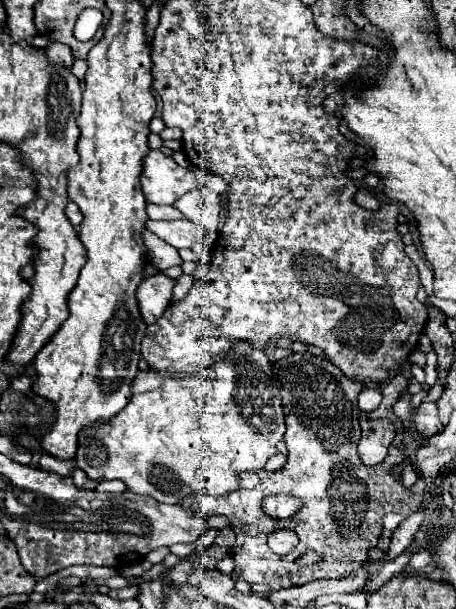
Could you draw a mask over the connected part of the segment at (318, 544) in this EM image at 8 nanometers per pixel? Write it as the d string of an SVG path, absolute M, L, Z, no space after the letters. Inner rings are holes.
M310 351L292 353L286 359L280 359L272 365L276 387L280 389L282 407L286 415L286 435L288 445L288 463L278 471L250 471L240 473L238 489L220 497L214 495L188 495L180 501L182 507L200 511L204 515L224 515L230 519L236 533L236 545L232 547L236 569L232 579L244 579L250 583L252 593L272 593L284 587L304 585L312 579L342 579L352 571L360 569L368 561L366 551L376 547L382 535L382 519L386 513L394 511L402 517L408 517L422 503L424 487L422 483L412 489L404 489L402 483L394 481L390 469L394 463L404 459L398 448L403 441L404 427L392 413L392 405L398 395L406 389L408 379L396 375L382 389L382 403L378 411L372 411L370 417L394 417L396 436L388 450L388 455L380 465L368 467L360 461L356 445L360 441L360 409L356 405L356 395L362 391L360 381L348 379L344 373L338 375L338 367L328 359L312 355ZM270 493L288 493L302 501L302 507L290 519L272 519L264 515L262 501ZM276 529L296 531L300 543L296 551L288 555L276 555L268 549L266 539ZM306 551L318 551L324 561L320 567L294 567L296 557Z

